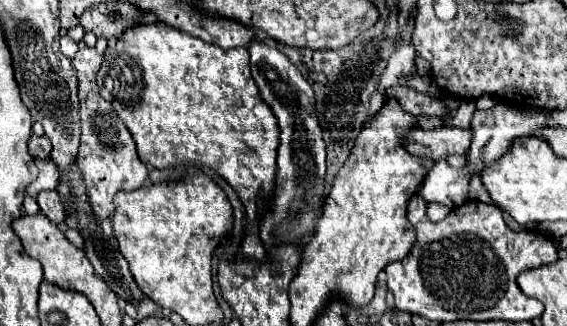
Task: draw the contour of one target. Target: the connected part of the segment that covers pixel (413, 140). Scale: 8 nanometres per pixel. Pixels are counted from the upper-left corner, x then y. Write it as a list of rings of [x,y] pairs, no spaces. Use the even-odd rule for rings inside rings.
[[[414,126],[404,134],[402,144],[412,156],[440,160],[450,154],[464,154],[470,146],[470,132],[456,126],[440,126],[432,130]]]

